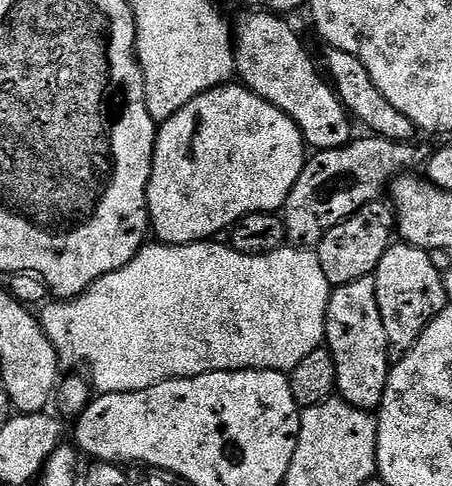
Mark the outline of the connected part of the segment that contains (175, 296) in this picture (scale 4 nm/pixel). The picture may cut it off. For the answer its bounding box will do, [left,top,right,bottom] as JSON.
[41,240,333,394]

